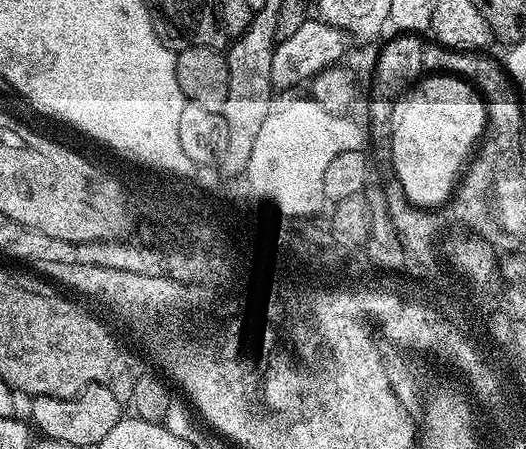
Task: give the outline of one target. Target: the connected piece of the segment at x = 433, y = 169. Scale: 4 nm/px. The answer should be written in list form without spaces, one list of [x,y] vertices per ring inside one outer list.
[[[453,74],[425,76],[392,106],[393,171],[407,199],[420,208],[443,206],[457,188],[465,165],[485,134],[483,96]]]

